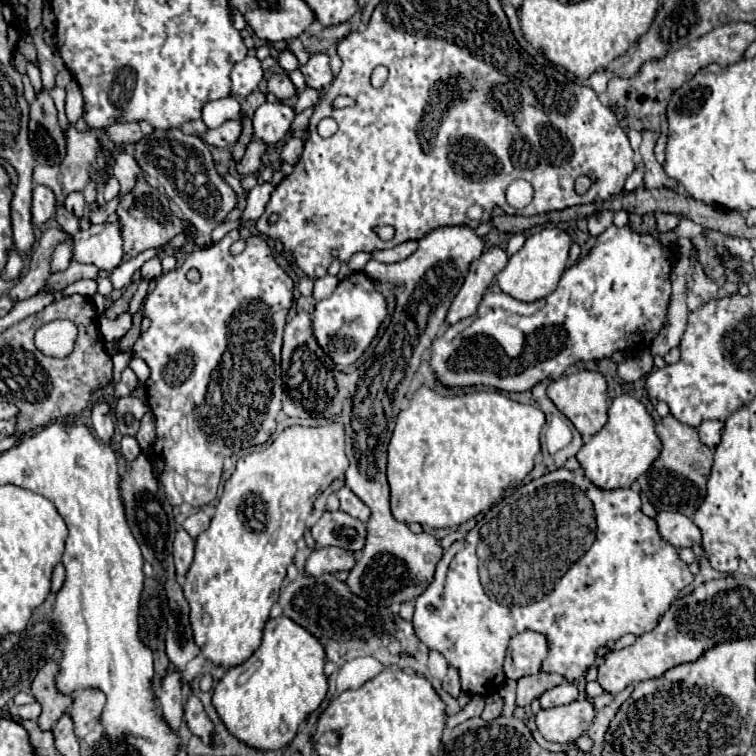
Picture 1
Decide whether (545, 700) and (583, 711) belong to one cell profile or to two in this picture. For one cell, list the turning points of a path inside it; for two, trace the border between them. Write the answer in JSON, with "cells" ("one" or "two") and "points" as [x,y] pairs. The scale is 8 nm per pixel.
{"cells":"two","points":[[542,709],[568,705],[568,703],[579,699],[581,695]]}

